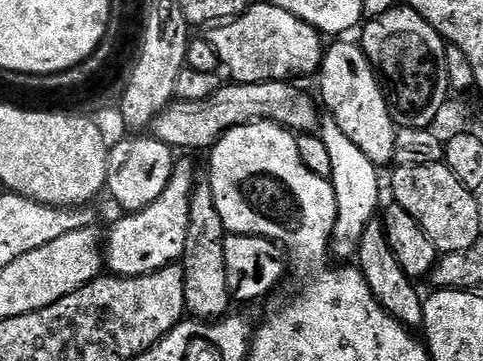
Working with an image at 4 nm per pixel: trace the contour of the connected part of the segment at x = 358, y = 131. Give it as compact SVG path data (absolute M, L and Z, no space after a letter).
M348 41L333 42L336 44L333 47L331 44L325 50L318 72L320 95L325 105L332 110L329 111L330 118L371 163L377 167L389 166L392 163L397 128L388 109L388 96L359 42L344 42Z

